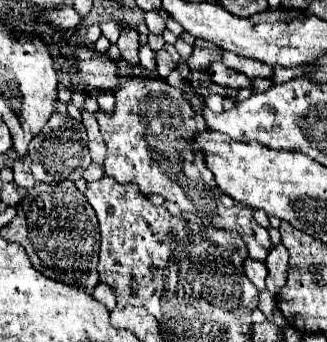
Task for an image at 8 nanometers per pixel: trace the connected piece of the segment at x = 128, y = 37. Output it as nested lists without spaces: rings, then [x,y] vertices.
[[[127,26],[123,32],[121,32],[121,38],[117,42],[117,48],[119,48],[119,54],[123,60],[127,60],[129,64],[139,64],[139,58],[137,58],[137,50],[139,50],[139,40],[137,40],[137,30]]]

